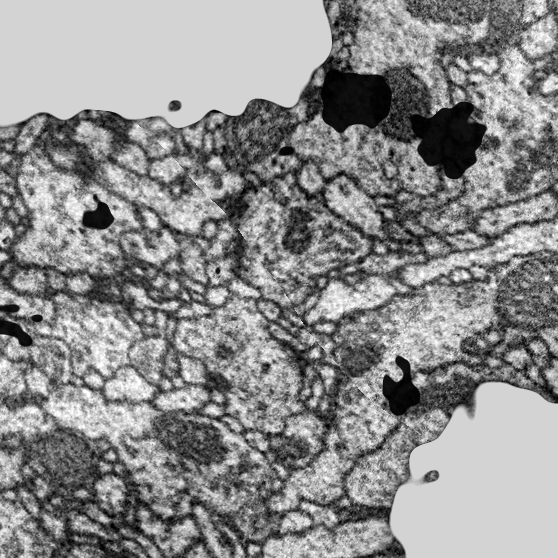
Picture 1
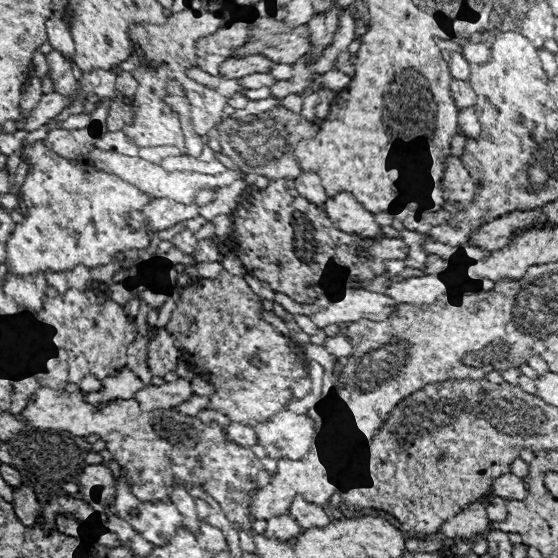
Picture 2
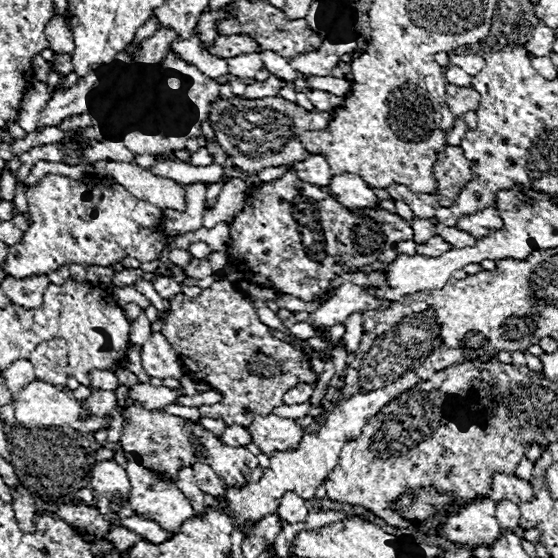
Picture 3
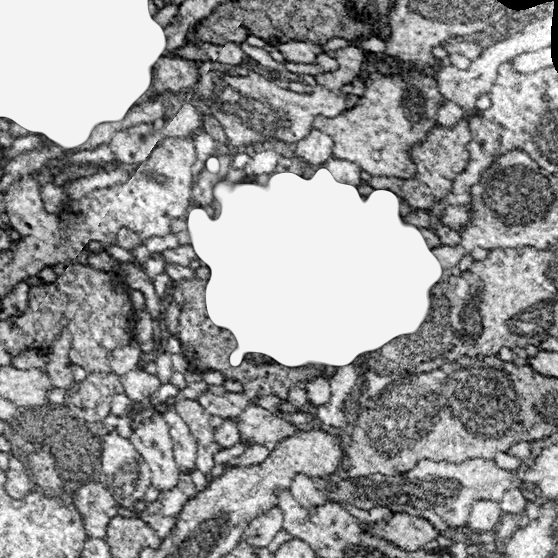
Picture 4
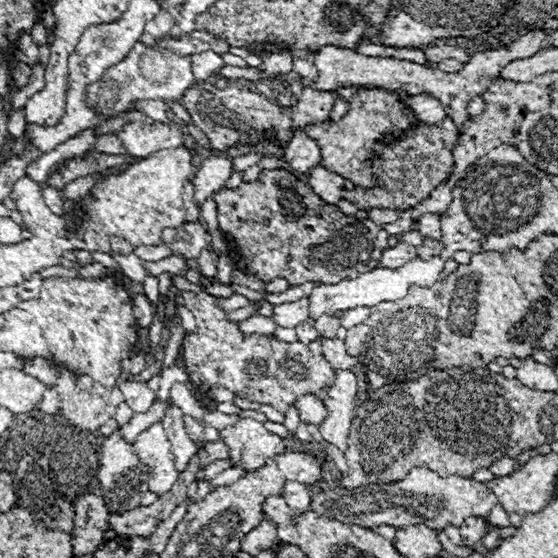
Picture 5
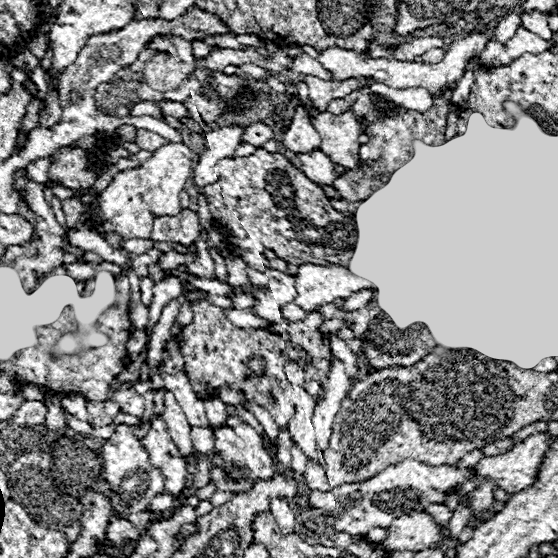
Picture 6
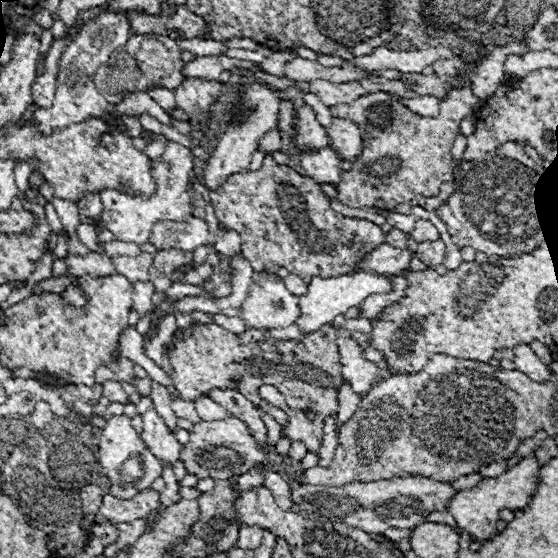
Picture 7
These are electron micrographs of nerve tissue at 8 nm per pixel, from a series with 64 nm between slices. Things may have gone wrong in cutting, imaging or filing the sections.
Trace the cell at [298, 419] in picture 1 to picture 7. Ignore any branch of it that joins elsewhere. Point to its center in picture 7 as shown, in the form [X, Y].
[224, 448]

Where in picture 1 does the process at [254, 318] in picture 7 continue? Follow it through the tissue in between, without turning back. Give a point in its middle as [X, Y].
[337, 300]

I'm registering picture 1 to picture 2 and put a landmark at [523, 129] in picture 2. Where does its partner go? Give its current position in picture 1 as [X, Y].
[515, 132]

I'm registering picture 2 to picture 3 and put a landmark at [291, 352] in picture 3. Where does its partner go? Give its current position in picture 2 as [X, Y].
[286, 347]

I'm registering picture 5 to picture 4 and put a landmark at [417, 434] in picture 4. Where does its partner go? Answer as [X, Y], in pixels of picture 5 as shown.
[411, 445]

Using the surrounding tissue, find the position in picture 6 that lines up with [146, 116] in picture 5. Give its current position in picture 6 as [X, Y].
[151, 118]

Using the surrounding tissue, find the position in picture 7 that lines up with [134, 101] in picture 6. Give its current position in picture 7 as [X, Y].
[131, 90]

